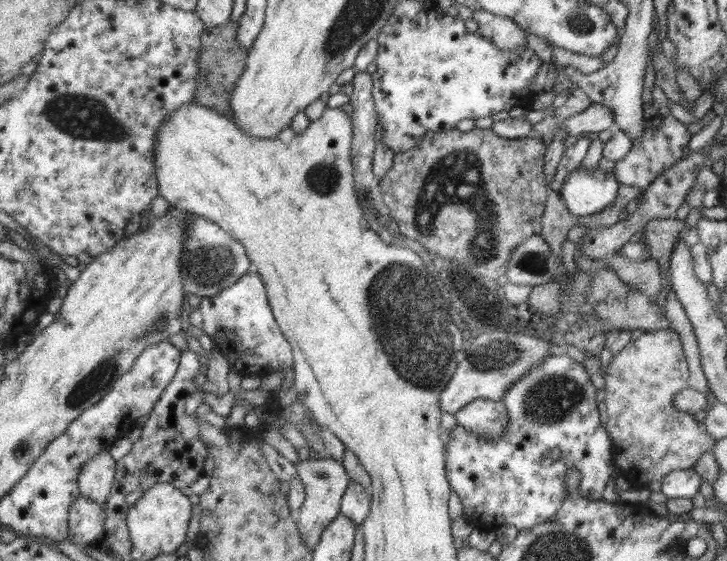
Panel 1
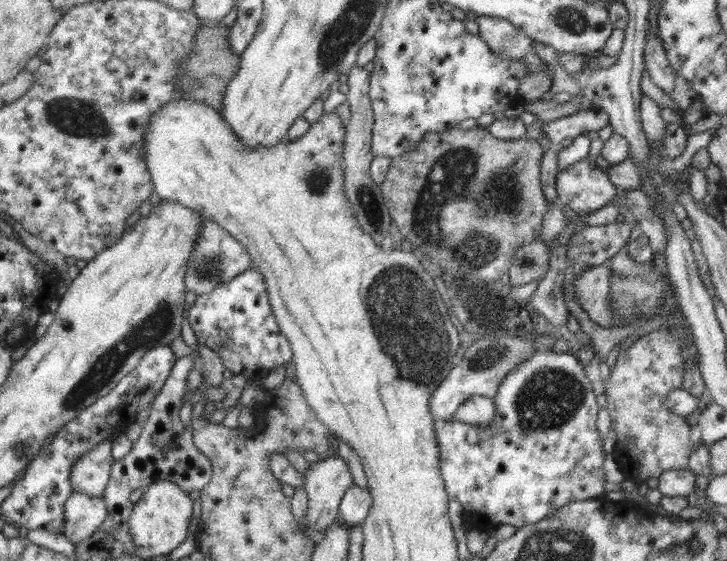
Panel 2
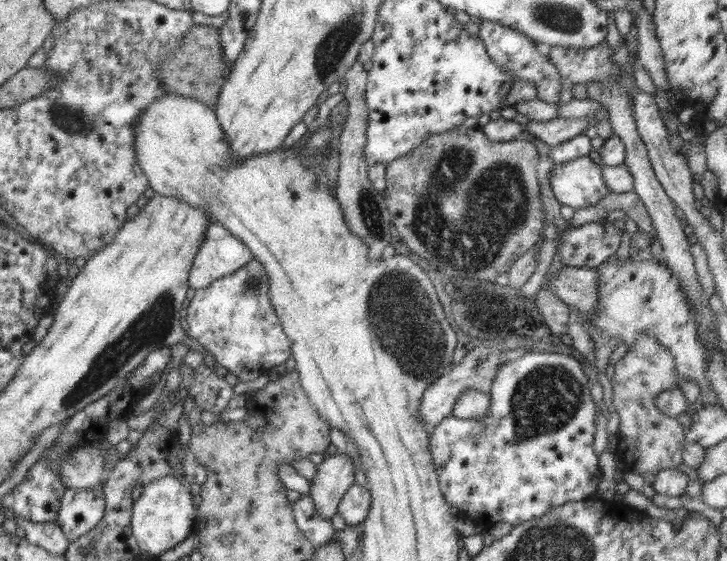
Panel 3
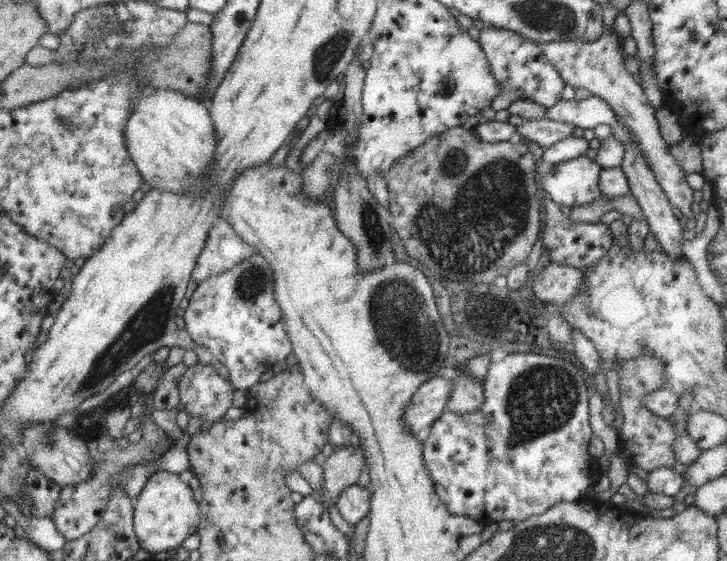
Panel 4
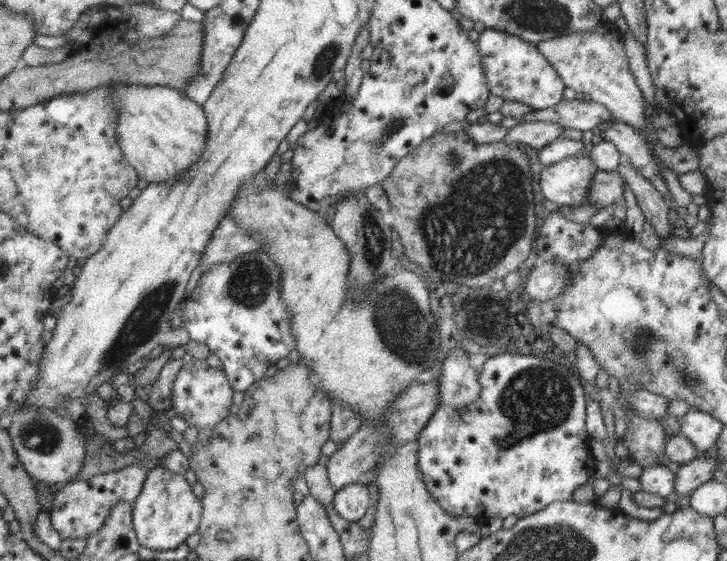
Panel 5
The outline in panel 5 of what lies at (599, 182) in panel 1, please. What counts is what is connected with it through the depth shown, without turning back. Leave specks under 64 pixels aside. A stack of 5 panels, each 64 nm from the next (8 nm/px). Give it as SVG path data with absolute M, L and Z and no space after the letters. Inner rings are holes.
M582 154L568 156L560 162L543 166L540 190L544 198L559 206L584 204L588 200L588 188L593 184L597 170L598 167L594 165L590 156L584 157Z

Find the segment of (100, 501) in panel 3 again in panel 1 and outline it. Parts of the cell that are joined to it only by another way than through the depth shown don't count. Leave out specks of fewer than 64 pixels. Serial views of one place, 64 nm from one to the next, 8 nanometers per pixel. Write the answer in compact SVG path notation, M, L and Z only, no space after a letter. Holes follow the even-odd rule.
M79 495L70 504L67 539L77 545L88 545L104 532L106 520L105 509L98 502Z

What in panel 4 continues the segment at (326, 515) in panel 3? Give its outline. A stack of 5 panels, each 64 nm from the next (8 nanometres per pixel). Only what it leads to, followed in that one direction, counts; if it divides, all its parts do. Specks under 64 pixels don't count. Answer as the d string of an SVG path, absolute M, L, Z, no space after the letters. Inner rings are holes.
M349 447L349 448L336 448L336 451L333 454L330 454L328 458L326 458L326 462L324 462L322 466L322 495L320 495L319 502L322 504L322 509L328 512L328 506L335 506L336 500L338 500L338 496L340 493L348 486L352 486L352 484L357 483L360 478L360 473L364 469L364 458L361 449L357 447Z

